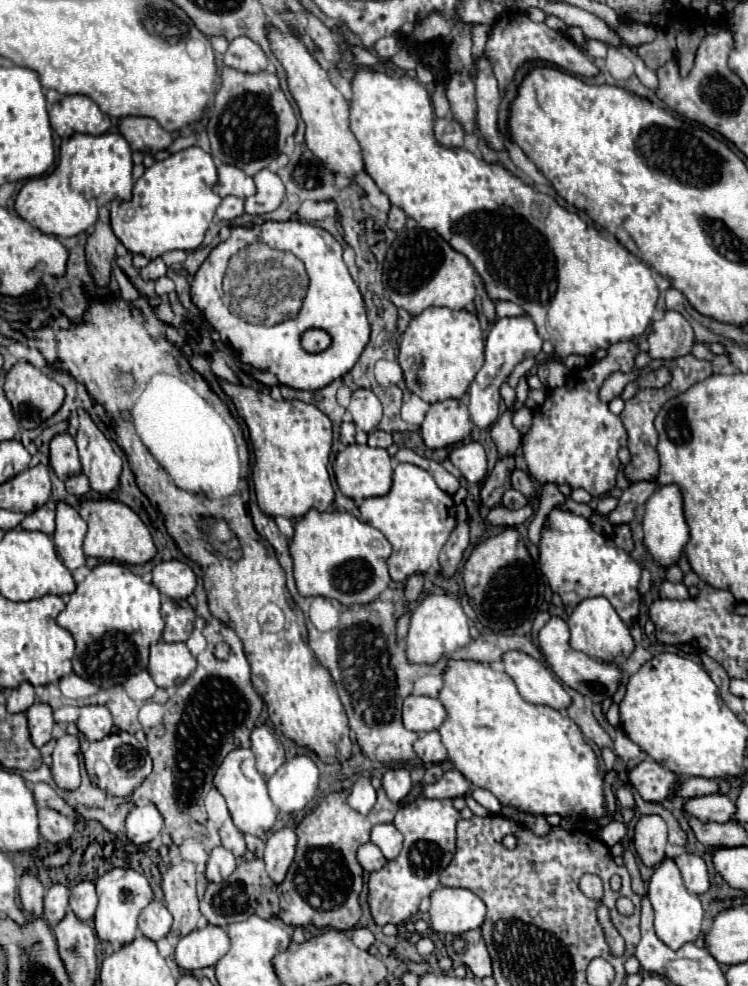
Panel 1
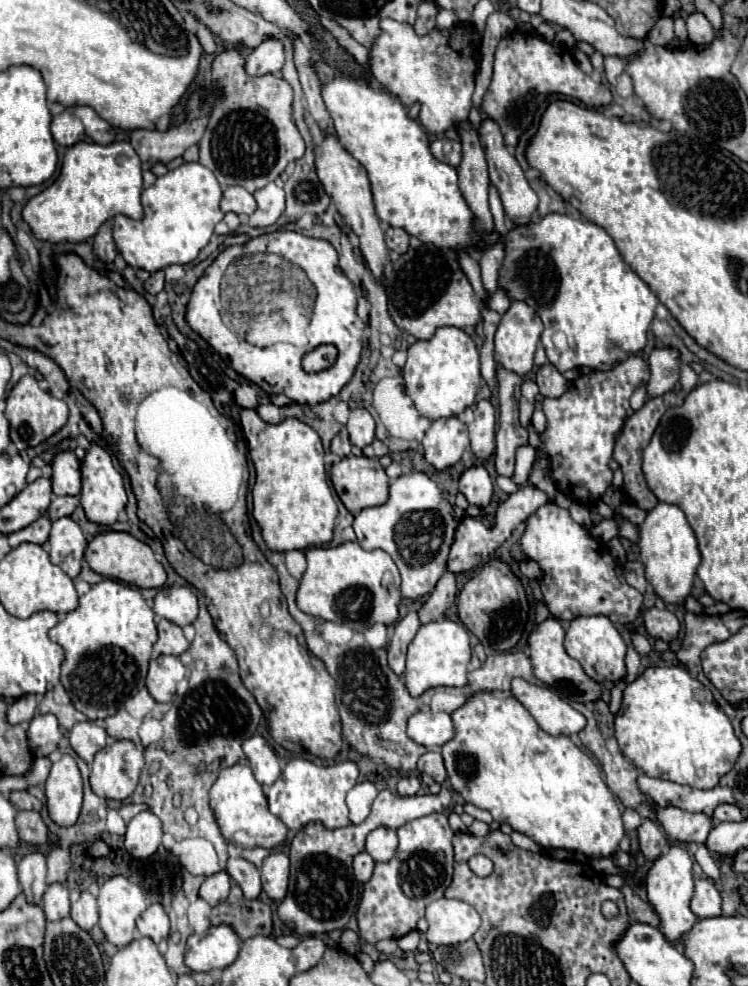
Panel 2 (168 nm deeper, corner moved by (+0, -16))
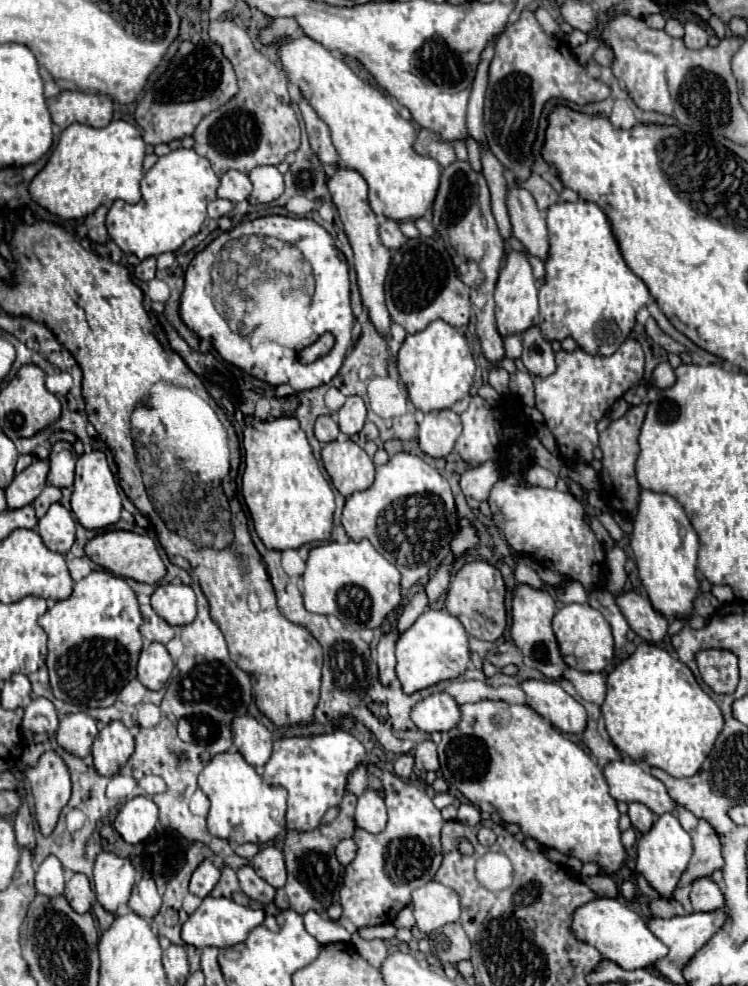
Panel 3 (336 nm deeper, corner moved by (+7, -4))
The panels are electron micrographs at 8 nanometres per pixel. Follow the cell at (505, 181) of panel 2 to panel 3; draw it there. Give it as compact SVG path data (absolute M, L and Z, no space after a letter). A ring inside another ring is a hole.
M508 184L508 214L512 234L526 246L528 254L548 260L548 230L546 220L540 216L536 202L528 190Z

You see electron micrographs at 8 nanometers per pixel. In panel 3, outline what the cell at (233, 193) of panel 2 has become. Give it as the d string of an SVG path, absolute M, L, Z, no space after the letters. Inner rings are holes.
M230 170L220 178L220 188L218 188L220 198L226 198L230 202L242 202L250 196L250 192L252 192L252 182L244 172Z

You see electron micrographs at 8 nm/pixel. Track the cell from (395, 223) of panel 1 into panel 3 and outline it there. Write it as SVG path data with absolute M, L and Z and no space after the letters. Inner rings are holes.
M388 218L384 224L380 224L380 240L382 240L382 244L384 244L386 248L390 248L390 250L398 250L398 248L406 242L404 234L400 232L398 222L394 222L394 220L390 220L390 218Z

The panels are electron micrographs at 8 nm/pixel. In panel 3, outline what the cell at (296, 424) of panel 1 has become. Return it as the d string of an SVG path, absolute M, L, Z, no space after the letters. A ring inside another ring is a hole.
M282 416L272 422L246 418L242 496L254 520L254 530L268 550L298 550L304 544L326 542L336 510L332 485L320 472L306 434L296 420Z

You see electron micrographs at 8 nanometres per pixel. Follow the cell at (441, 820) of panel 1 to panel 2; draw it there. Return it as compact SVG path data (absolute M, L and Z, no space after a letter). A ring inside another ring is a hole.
M435 812L419 820L407 822L397 830L399 848L387 864L375 864L371 880L363 888L363 896L357 910L359 936L363 942L377 944L385 938L401 938L411 930L417 930L419 918L425 914L425 906L443 898L443 892L451 884L453 876L453 830L449 828L447 814Z

